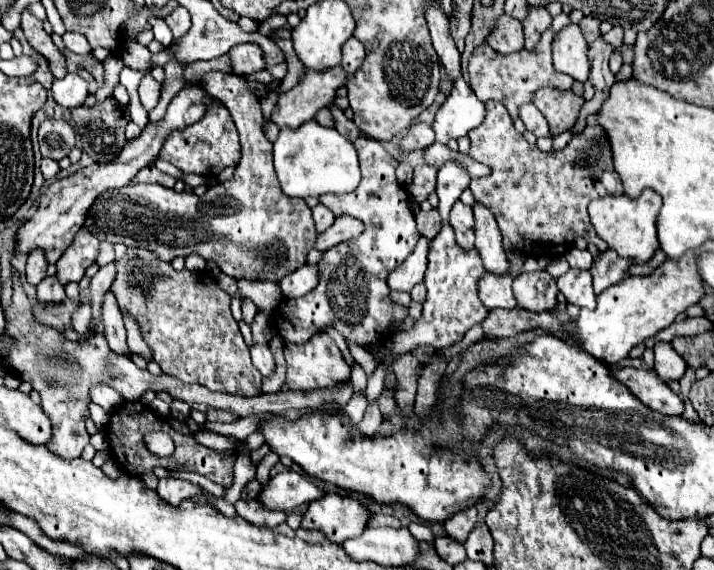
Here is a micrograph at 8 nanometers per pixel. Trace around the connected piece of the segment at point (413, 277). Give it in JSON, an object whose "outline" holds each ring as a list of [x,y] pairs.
{"outline":[[[420,238],[414,252],[402,262],[388,278],[388,286],[394,292],[410,292],[418,282],[422,282],[426,272],[428,256],[428,238]]]}

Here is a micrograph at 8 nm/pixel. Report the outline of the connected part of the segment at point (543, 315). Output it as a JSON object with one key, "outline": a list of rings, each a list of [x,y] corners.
{"outline":[[[494,308],[488,312],[488,316],[482,320],[482,330],[486,338],[502,338],[502,336],[514,336],[522,330],[532,330],[532,328],[542,328],[550,334],[558,334],[560,322],[550,314],[550,312],[528,312],[524,308]]]}

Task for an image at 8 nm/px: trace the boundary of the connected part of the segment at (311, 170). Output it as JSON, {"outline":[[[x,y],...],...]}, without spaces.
{"outline":[[[308,120],[294,130],[282,128],[273,143],[273,163],[280,188],[286,196],[308,198],[326,192],[342,194],[354,190],[360,182],[360,166],[354,144],[342,138],[336,128],[324,128],[316,120]]]}

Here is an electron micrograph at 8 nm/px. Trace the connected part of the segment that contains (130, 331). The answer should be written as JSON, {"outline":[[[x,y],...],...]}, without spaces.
{"outline":[[[126,312],[123,313],[123,320],[124,326],[126,326],[127,344],[130,352],[136,352],[136,354],[144,356],[146,360],[150,360],[150,358],[152,358],[152,352],[150,352],[150,348],[146,346],[146,342],[142,340],[142,334],[140,334],[140,330],[138,330],[138,324],[136,324],[135,320]]]}

